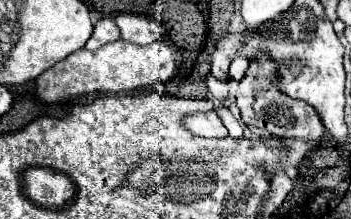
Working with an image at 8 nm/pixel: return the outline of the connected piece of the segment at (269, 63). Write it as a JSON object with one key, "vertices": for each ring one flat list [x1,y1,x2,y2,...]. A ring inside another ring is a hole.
{"vertices":[[273,58,251,60,241,82,245,82,247,92,253,94,253,106,251,106,251,102,243,102,243,106,237,106,241,112,241,122,245,122,247,126,265,128,269,134,281,136,281,138,295,138,295,140,305,140,305,142,323,138,325,126,323,126,317,110,303,100,295,100,295,98,283,94,279,84,275,84,277,82,277,76,275,76,277,66,275,64,277,62]]}

